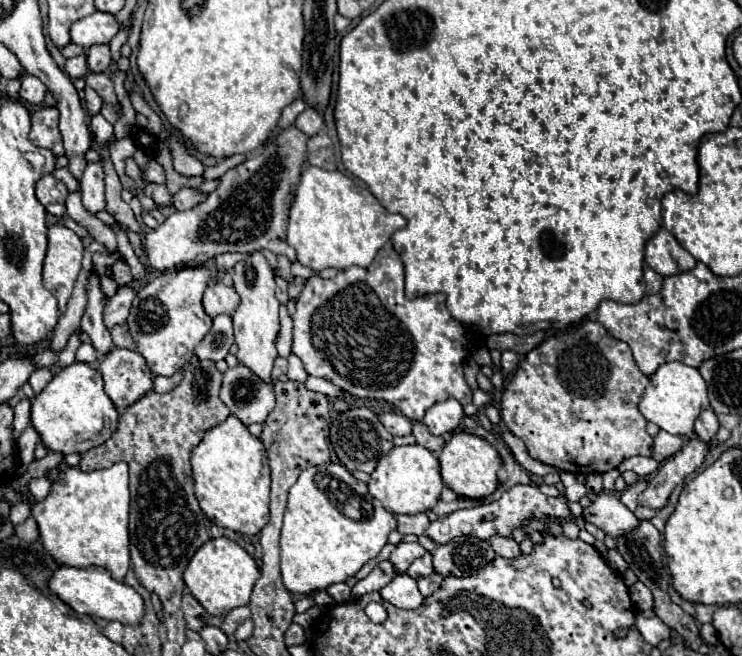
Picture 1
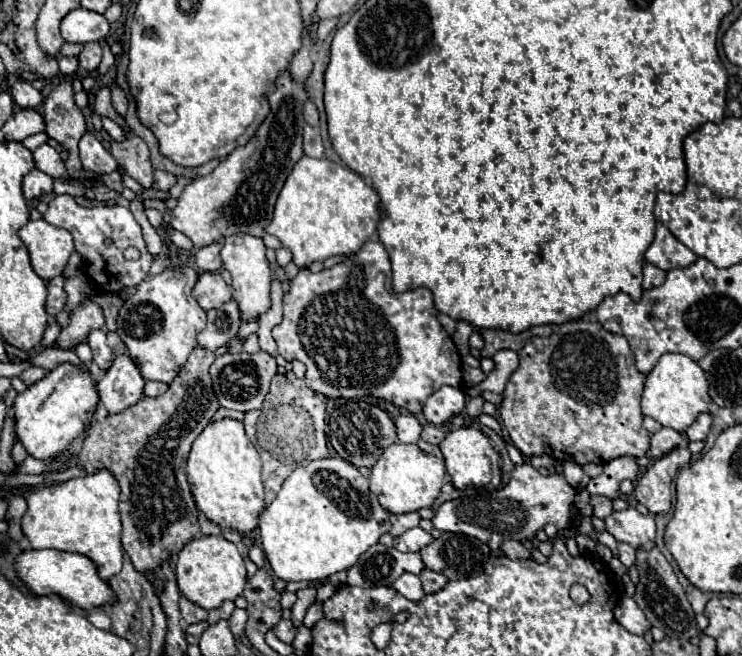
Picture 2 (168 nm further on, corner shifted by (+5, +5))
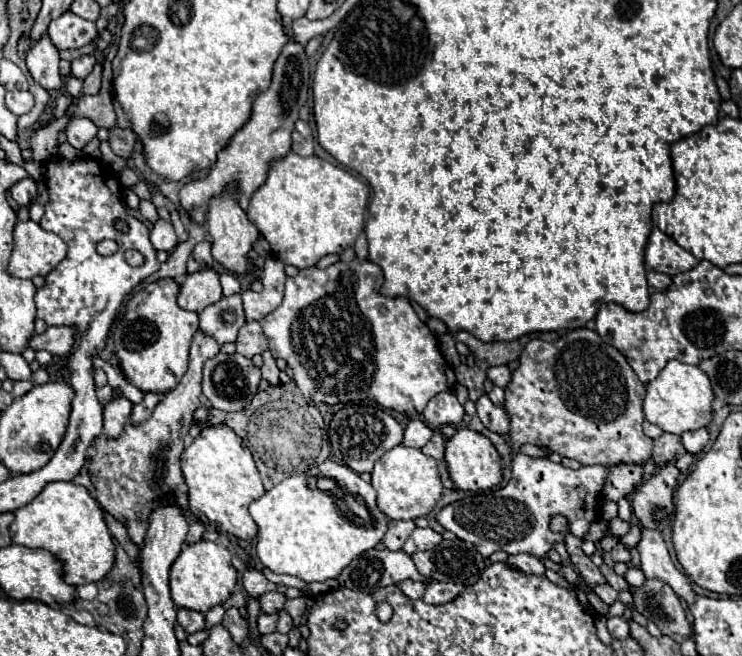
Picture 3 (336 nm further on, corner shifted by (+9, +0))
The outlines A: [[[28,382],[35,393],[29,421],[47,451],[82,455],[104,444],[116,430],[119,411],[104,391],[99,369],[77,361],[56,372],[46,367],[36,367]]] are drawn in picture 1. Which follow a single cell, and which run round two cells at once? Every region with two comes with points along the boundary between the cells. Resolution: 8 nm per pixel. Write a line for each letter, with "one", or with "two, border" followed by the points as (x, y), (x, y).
A: two, border (54, 372), (49, 382), (35, 394)

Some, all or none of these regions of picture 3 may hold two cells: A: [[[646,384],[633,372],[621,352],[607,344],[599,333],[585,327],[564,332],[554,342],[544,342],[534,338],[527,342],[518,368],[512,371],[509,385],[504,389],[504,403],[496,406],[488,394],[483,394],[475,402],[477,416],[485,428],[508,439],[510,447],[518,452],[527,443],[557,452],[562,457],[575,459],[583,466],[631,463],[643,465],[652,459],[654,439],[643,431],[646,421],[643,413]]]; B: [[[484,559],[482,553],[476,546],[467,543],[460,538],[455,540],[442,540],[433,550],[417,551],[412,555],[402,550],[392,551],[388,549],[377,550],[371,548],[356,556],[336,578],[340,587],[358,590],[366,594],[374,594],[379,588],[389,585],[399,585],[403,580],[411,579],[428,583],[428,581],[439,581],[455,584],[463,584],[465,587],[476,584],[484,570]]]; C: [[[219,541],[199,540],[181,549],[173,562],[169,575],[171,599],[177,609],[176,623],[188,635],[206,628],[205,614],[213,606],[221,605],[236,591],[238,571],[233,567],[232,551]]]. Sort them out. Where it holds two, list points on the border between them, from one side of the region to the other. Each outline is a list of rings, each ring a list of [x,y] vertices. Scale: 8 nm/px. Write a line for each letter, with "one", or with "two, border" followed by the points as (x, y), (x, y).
A: two, border (503, 405), (509, 418), (507, 437)
B: two, border (411, 555), (410, 558), (416, 569), (430, 579)
C: two, border (178, 608), (194, 609), (204, 615)

